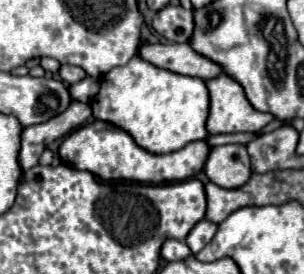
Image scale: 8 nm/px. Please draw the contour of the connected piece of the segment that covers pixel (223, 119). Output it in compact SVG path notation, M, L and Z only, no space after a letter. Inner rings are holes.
M224 72L206 82L210 92L210 114L206 130L210 134L232 134L232 132L258 132L274 120L272 114L264 114L252 108L244 90Z

